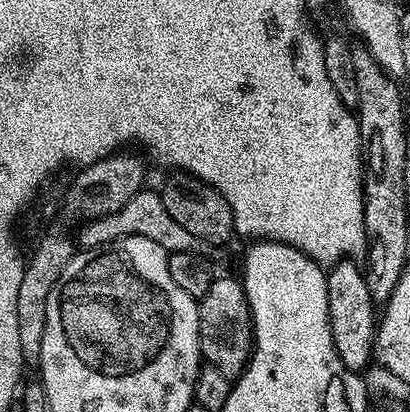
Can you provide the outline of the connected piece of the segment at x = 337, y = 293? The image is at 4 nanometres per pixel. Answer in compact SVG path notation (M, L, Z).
M351 260L337 261L327 270L328 314L330 315L330 331L334 339L334 347L347 369L364 371L374 357L374 342L378 324L378 313L374 311L374 302L370 295L370 287L366 287L361 266L351 265Z

